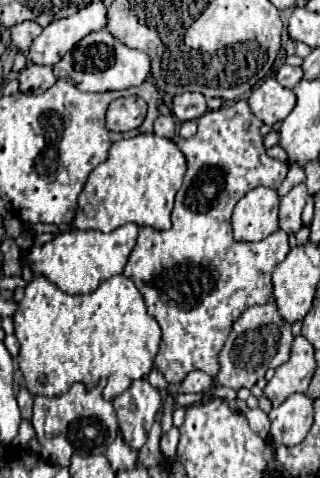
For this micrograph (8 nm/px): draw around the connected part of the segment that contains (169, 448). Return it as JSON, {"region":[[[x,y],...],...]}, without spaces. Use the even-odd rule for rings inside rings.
{"region":[[[172,427],[166,435],[162,435],[162,439],[160,439],[160,447],[162,447],[162,453],[164,453],[164,457],[166,459],[174,459],[174,455],[176,455],[176,445],[178,445],[178,429],[176,427]]]}

